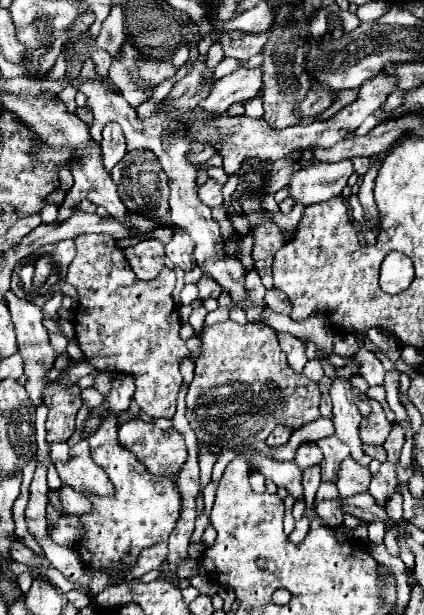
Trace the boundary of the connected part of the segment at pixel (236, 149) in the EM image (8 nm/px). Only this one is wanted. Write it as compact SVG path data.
M379 73L377 77L365 81L359 89L359 97L357 101L353 101L351 105L343 107L339 113L335 113L329 121L313 121L311 125L295 125L295 127L285 127L285 129L271 129L263 119L251 119L247 115L241 117L229 117L225 115L217 115L213 117L211 113L205 111L177 111L173 115L173 119L179 121L191 121L195 127L195 137L193 141L199 143L211 143L217 137L217 129L225 135L217 137L217 147L219 153L223 155L223 169L225 173L235 173L241 167L241 161L245 157L259 157L263 161L277 161L285 155L289 155L295 149L307 149L307 147L333 147L335 143L339 143L341 139L347 137L349 131L355 131L371 113L375 113L379 109L379 105L385 103L385 99L391 95L391 91L397 89L397 77L389 77L385 73Z

